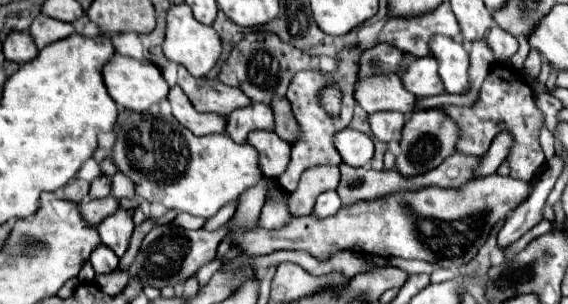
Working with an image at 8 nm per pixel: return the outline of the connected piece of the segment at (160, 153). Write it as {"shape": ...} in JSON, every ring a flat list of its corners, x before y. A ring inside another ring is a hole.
{"shape":[[150,110,132,112,122,124,112,158,118,170,136,184,140,198,202,218,210,218,228,202,236,202,264,178,254,146,234,144,226,134,194,136,174,116,152,114]]}

